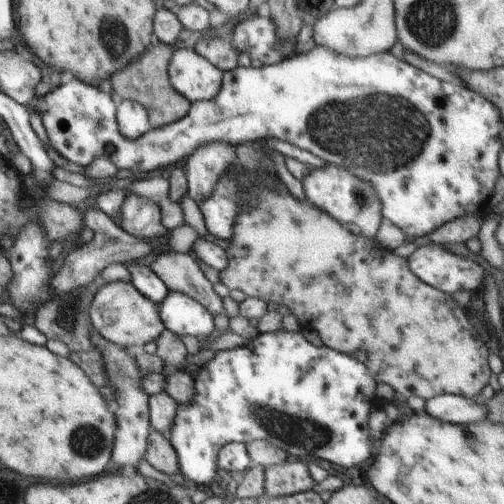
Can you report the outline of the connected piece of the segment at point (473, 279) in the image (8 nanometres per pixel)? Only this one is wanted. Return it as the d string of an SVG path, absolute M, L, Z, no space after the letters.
M429 244L421 246L414 250L408 256L409 268L414 276L418 276L422 282L445 292L445 294L453 294L455 292L471 291L478 294L480 284L484 282L484 277L487 275L486 270L480 263L458 256L450 249L442 246L442 244Z

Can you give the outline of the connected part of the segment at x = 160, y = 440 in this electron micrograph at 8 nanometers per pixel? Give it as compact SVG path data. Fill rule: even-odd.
M150 430L145 459L156 470L160 470L164 474L176 474L180 472L174 447L170 444L168 437L158 432L158 430Z

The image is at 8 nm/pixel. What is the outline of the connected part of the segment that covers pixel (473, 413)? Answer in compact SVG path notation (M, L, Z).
M442 394L428 399L426 412L428 416L450 424L466 425L487 419L483 398L472 400L452 394Z

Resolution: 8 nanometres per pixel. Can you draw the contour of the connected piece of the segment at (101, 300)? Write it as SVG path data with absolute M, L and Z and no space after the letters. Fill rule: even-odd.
M100 280L99 283L98 292L90 302L89 319L100 337L122 348L130 348L156 341L164 332L165 324L159 313L160 306L146 298L142 292L138 292L131 282L107 283Z

